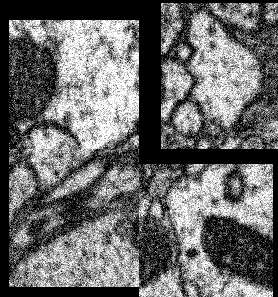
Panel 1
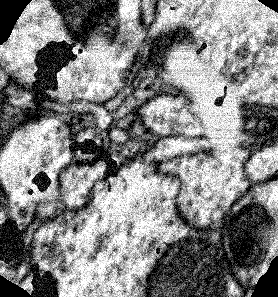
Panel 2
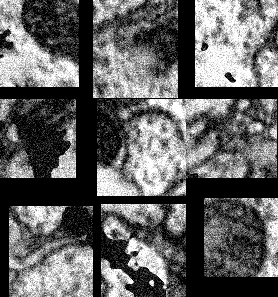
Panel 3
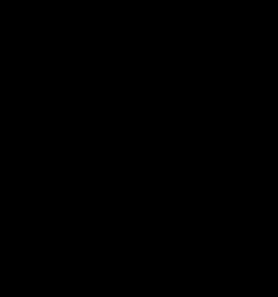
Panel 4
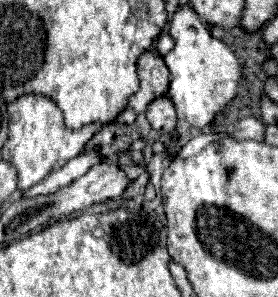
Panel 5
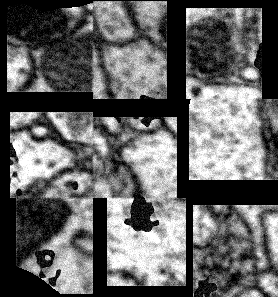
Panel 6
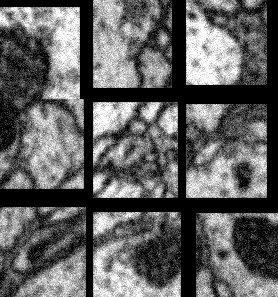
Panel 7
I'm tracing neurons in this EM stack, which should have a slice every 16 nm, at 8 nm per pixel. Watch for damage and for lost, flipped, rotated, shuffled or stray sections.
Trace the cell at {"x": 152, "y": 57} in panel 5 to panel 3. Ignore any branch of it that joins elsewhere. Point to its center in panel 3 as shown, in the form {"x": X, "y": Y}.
{"x": 275, "y": 73}

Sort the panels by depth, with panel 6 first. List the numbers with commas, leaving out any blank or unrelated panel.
6, 1, 7, 5, 3, 2

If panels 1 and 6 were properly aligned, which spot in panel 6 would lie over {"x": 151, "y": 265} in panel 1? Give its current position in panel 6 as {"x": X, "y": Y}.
{"x": 199, "y": 50}

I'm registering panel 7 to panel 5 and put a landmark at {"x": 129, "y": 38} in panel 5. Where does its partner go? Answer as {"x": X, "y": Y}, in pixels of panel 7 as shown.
{"x": 128, "y": 34}

